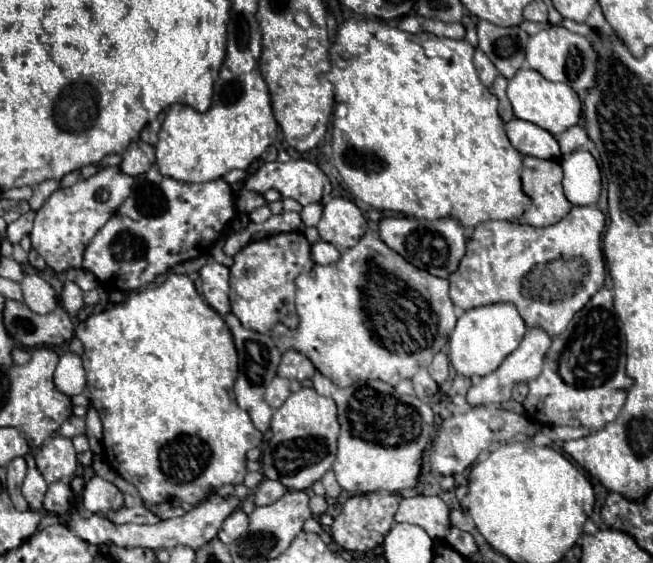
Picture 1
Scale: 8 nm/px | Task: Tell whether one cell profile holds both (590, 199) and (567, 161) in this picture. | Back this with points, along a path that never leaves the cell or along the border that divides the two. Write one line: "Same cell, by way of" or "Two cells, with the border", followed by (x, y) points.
Same cell, by way of (578, 180)

